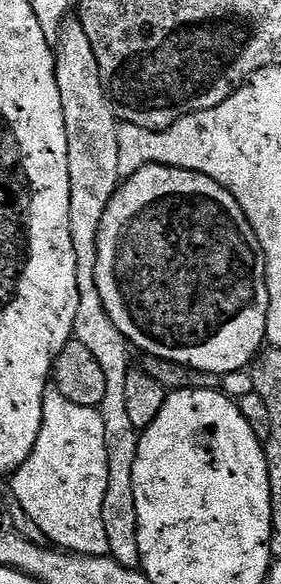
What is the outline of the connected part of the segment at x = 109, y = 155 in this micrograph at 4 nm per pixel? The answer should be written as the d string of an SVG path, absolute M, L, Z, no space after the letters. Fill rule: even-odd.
M69 17L64 20L58 41L54 45L56 56L56 80L58 93L62 93L62 113L66 121L66 141L68 142L68 160L70 161L70 237L74 237L74 257L78 257L78 317L74 321L75 342L86 345L94 353L94 361L102 365L106 376L106 397L98 408L102 421L106 425L106 453L108 454L108 488L106 501L102 501L102 522L106 524L106 541L110 541L108 555L120 565L139 568L140 550L138 549L138 505L134 505L134 457L138 457L138 445L141 432L130 422L126 410L126 377L130 370L128 338L110 321L106 305L102 305L102 293L98 293L96 266L98 265L98 229L102 225L102 213L114 197L116 188L122 180L118 173L118 120L108 104L108 98L98 73L98 57L94 57L94 48L90 46L90 37L82 29L79 18Z

